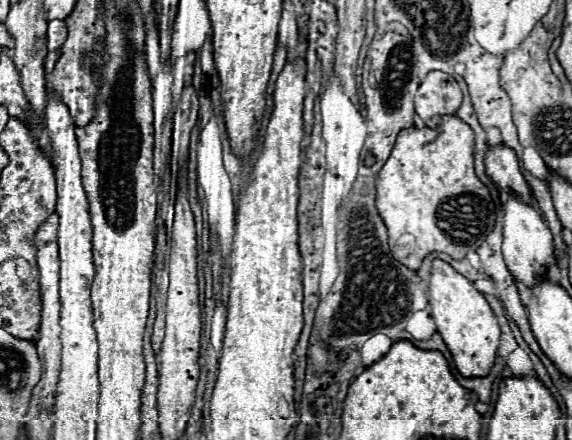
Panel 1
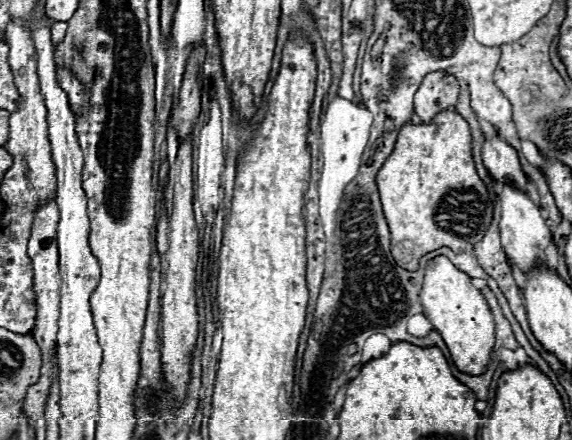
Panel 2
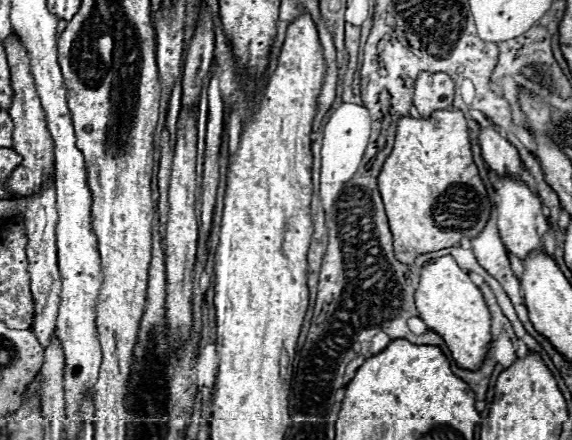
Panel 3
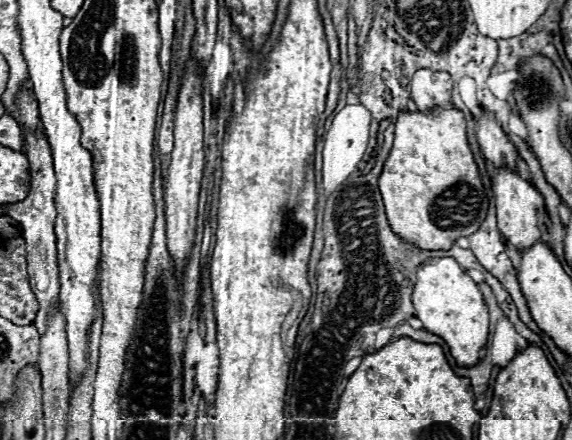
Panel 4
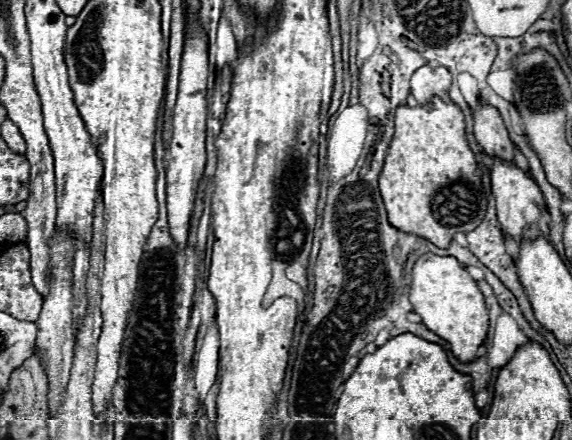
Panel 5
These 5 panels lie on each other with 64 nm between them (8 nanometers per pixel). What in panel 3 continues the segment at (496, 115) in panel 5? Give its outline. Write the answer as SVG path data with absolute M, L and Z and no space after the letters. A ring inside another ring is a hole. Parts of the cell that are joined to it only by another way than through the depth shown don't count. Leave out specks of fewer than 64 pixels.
M488 124L480 130L480 146L482 146L482 158L486 164L498 172L498 176L512 176L520 180L520 156L518 150L500 136L498 128L494 124Z

